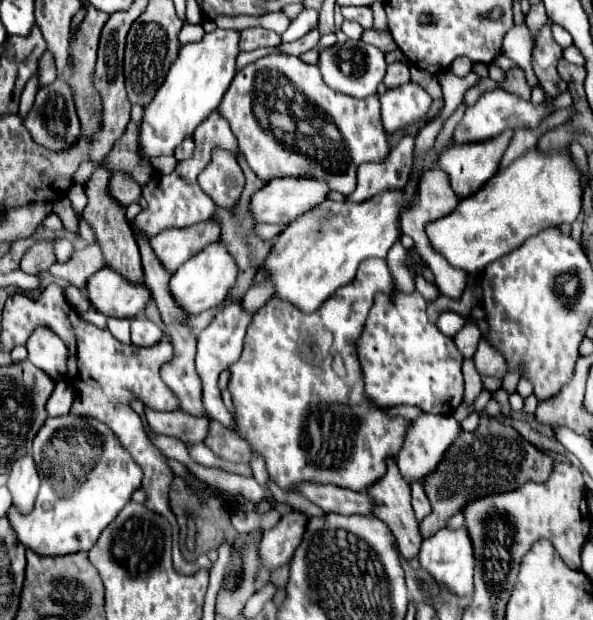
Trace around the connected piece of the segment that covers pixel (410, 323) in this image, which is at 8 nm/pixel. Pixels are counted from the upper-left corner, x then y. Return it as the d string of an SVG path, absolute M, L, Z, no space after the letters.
M396 290L396 296L376 296L370 316L366 320L366 328L358 340L358 358L364 372L366 394L380 408L392 408L400 404L420 406L430 414L450 416L462 402L464 386L462 386L462 354L456 350L454 340L442 334L434 324L426 318L426 300L418 294L404 294Z

